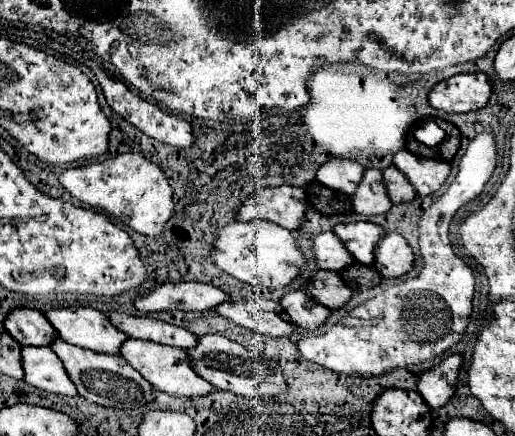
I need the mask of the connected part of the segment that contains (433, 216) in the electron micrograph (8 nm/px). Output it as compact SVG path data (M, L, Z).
M486 129L470 141L464 157L460 159L460 171L458 171L454 183L420 217L420 223L418 223L420 251L422 251L422 257L424 257L424 267L422 267L420 275L414 277L414 279L406 279L402 285L392 285L384 293L380 293L374 299L366 301L364 305L352 309L328 333L318 335L314 339L304 339L302 337L298 341L300 353L308 361L312 361L316 365L322 365L326 369L332 369L334 373L340 373L340 375L346 375L346 377L356 375L356 377L366 377L368 379L368 377L380 377L380 375L384 375L388 371L394 371L394 369L400 369L400 367L410 367L410 365L418 365L422 361L440 357L440 355L444 355L444 351L454 347L462 339L462 335L468 327L470 313L472 313L474 273L452 251L452 243L448 239L448 227L450 227L450 221L452 221L454 213L464 203L468 203L470 199L476 199L482 193L484 185L488 183L488 179L494 173L494 167L496 167L496 141L494 141L492 131Z

